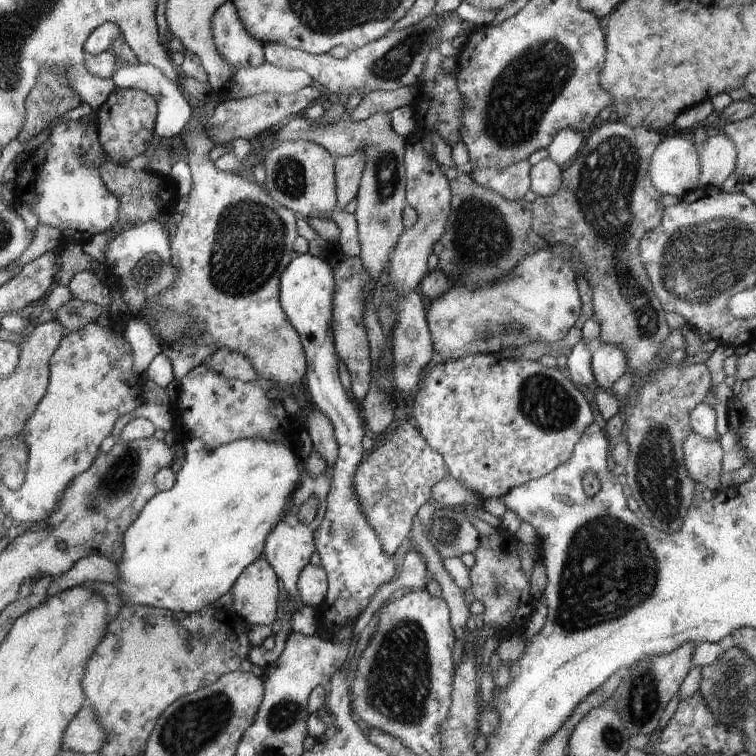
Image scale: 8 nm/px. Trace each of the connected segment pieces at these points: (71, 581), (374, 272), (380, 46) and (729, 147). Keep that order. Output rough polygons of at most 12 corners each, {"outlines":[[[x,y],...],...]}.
{"outlines":[[[98,555],[52,576],[54,596],[85,582],[115,584],[116,563]],[[298,114],[268,142],[300,139],[335,159],[365,155],[356,196],[359,257],[388,268],[406,230],[405,138],[388,114],[360,122]],[[455,10],[343,59],[264,43],[267,63],[331,92],[418,85],[428,52],[461,35]],[[726,133],[708,137],[699,184],[720,187],[737,166]]]}

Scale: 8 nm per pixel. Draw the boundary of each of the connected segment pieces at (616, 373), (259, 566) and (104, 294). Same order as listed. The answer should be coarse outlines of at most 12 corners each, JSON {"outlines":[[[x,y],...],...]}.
{"outlines":[[[596,342],[591,369],[596,390],[610,391],[627,372],[627,357]],[[263,556],[231,586],[230,611],[277,625],[278,577]],[[74,275],[68,290],[74,299],[108,310],[111,295],[96,275]]]}

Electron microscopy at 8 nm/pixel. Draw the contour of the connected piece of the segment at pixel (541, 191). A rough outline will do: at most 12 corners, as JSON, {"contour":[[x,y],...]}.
{"contour":[[549,158],[531,166],[531,190],[552,197],[563,168]]}

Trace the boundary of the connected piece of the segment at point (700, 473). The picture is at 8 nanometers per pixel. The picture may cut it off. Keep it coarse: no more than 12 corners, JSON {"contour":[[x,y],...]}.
{"contour":[[692,431],[683,444],[691,479],[716,492],[724,451]]}

